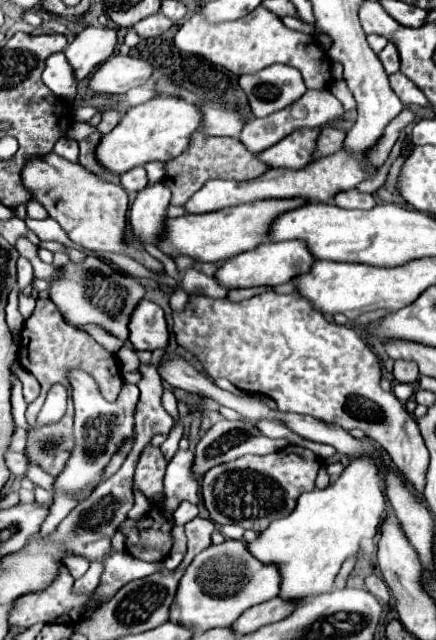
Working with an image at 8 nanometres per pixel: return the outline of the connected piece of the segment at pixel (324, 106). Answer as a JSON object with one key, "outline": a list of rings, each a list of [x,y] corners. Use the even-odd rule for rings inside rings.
{"outline":[[[309,89],[301,99],[297,99],[295,103],[291,103],[291,107],[283,109],[283,111],[277,111],[275,115],[267,115],[263,119],[251,119],[239,139],[245,143],[245,147],[249,151],[255,151],[255,153],[261,153],[265,149],[269,149],[271,145],[279,143],[283,137],[287,137],[291,131],[299,129],[299,127],[323,127],[323,125],[329,125],[331,121],[337,121],[343,117],[343,105],[341,101],[329,91],[329,89],[321,89],[321,91],[313,91]]]}

